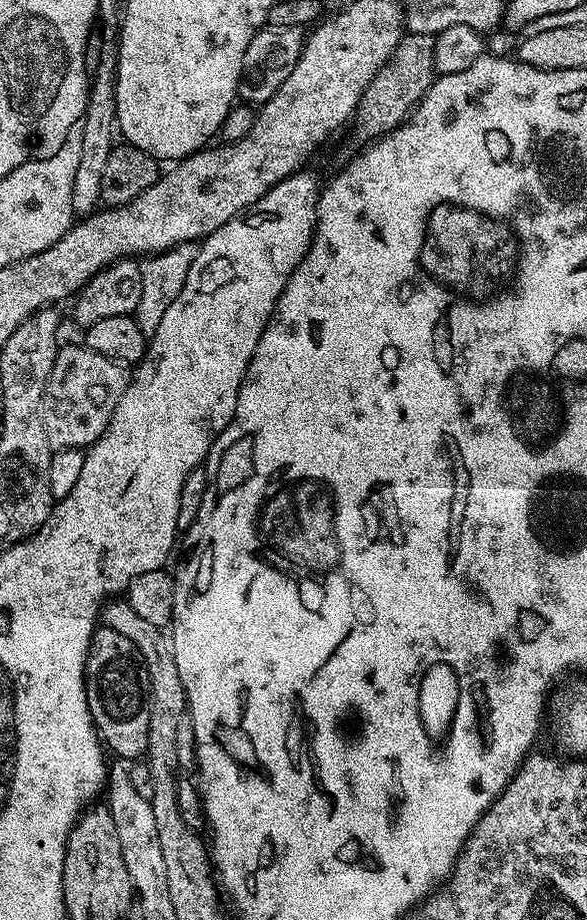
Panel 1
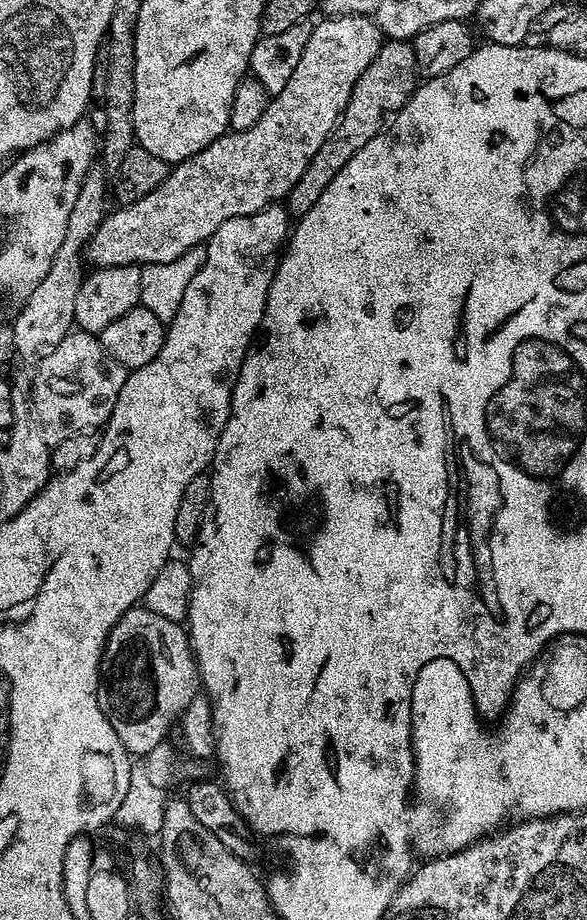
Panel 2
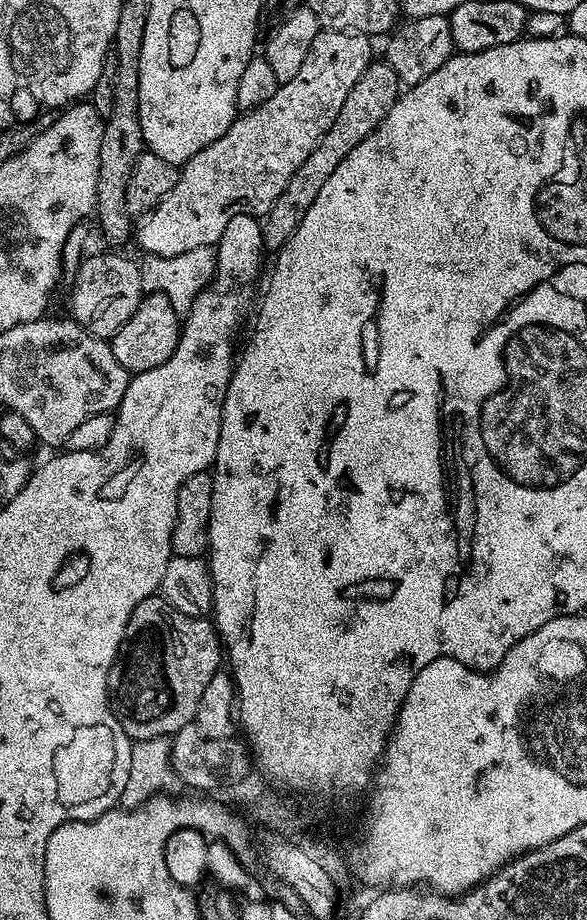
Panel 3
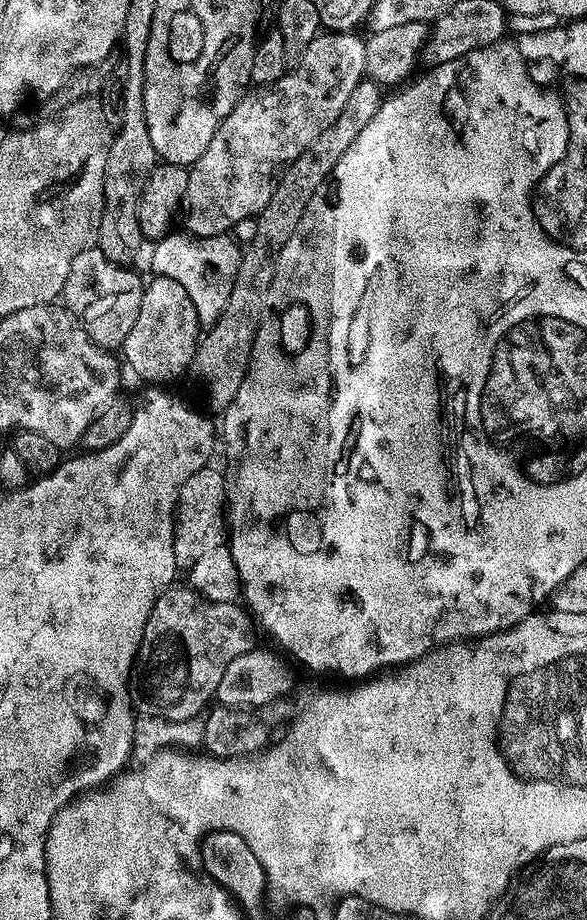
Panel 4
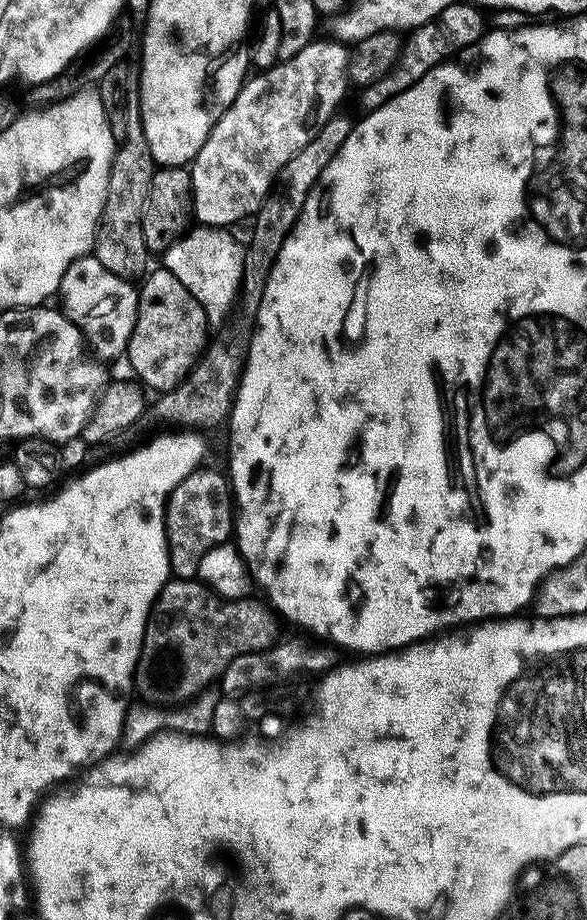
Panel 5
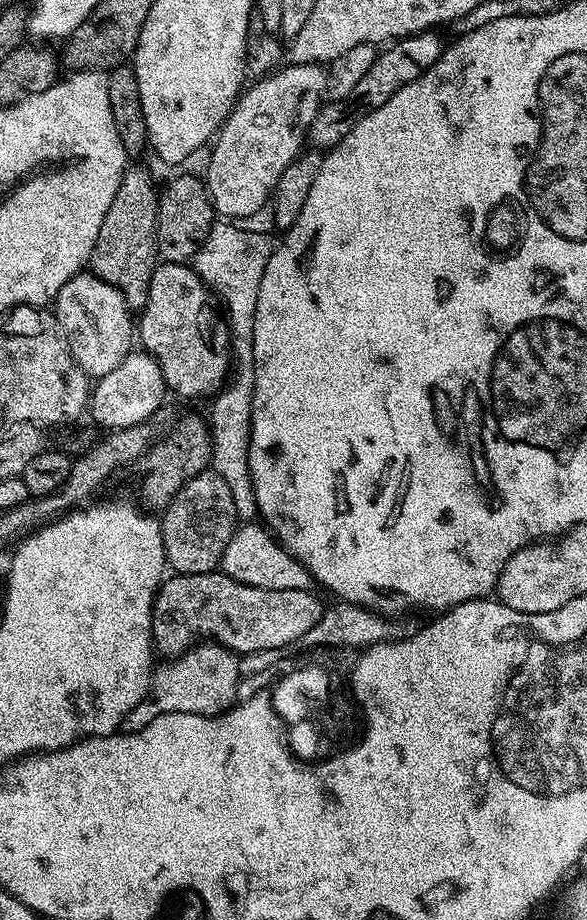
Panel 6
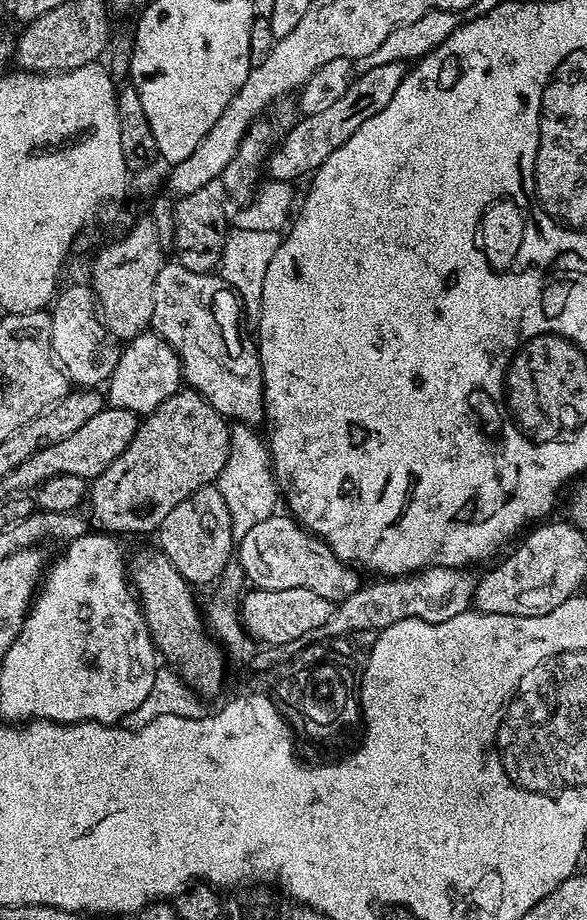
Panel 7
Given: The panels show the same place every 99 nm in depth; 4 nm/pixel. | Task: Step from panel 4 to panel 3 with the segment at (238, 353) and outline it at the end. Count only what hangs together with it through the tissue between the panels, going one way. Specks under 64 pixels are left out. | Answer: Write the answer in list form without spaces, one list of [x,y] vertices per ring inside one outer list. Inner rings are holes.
[[[373,62],[368,65],[368,69],[364,71],[362,78],[358,78],[358,82],[354,82],[354,92],[346,94],[346,102],[342,102],[342,110],[338,110],[338,121],[340,122],[360,119],[352,124],[352,136],[340,136],[341,125],[339,123],[332,124],[330,130],[326,130],[326,134],[322,134],[318,146],[314,146],[310,158],[306,158],[306,162],[302,162],[302,166],[298,166],[298,170],[294,170],[290,182],[286,182],[282,194],[278,194],[272,209],[265,212],[262,217],[265,249],[279,250],[291,238],[294,230],[298,230],[298,222],[302,222],[302,218],[306,214],[306,210],[313,204],[314,198],[318,198],[326,178],[330,178],[330,174],[334,174],[334,170],[338,170],[338,162],[342,162],[342,158],[346,154],[350,154],[350,150],[354,150],[354,146],[358,146],[358,142],[367,138],[380,125],[386,114],[390,114],[390,110],[399,98],[401,91],[402,85],[398,74],[394,74],[394,70],[389,64]],[[363,88],[365,98],[372,100],[374,107],[380,108],[376,113],[367,112],[366,109],[360,108],[359,95],[357,94],[362,93]],[[332,148],[336,151],[333,156]]]

